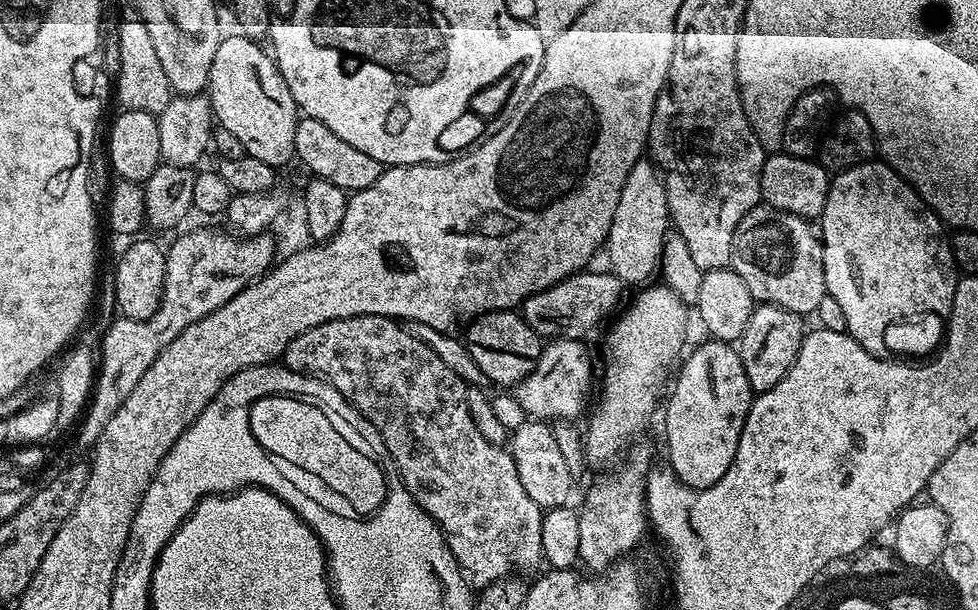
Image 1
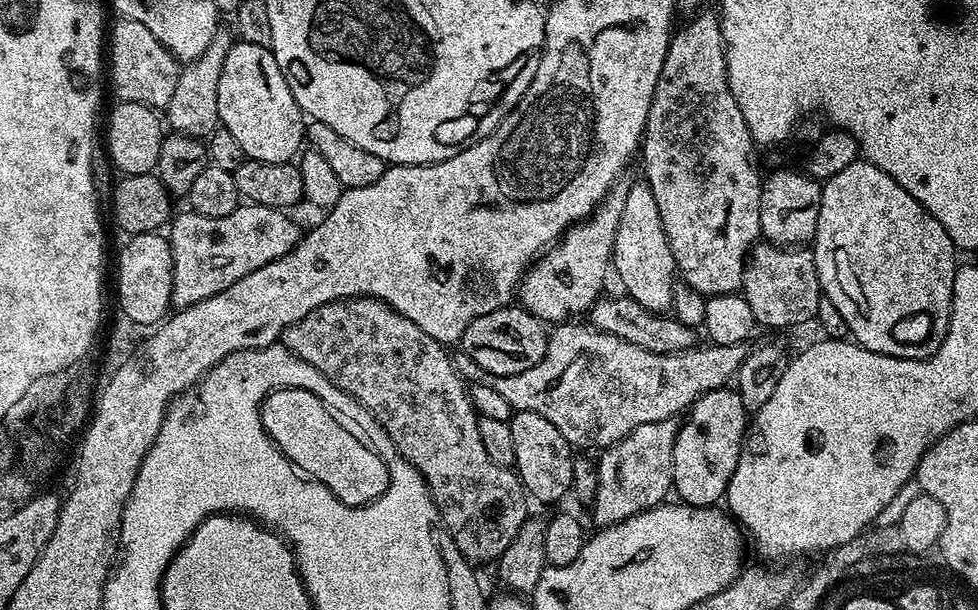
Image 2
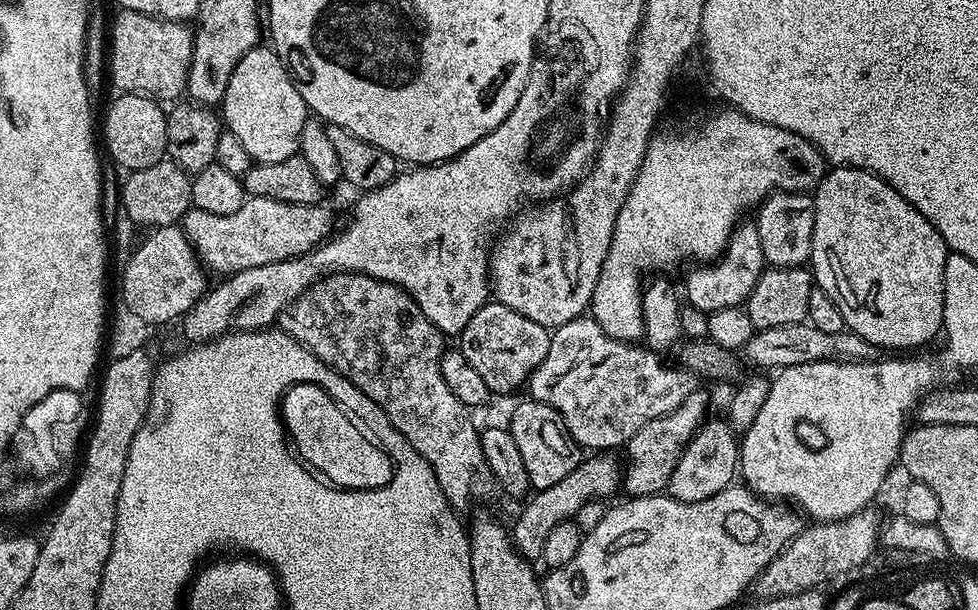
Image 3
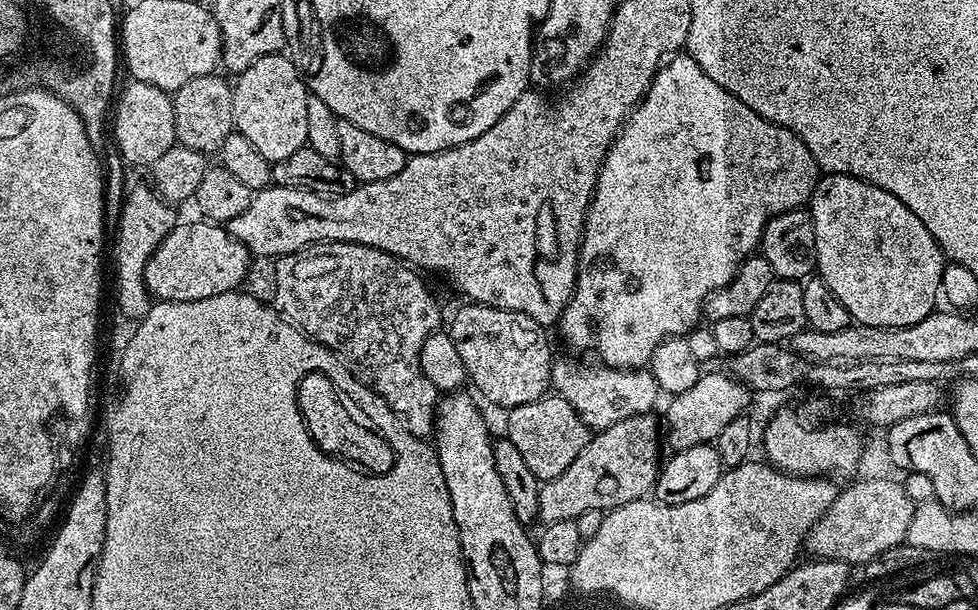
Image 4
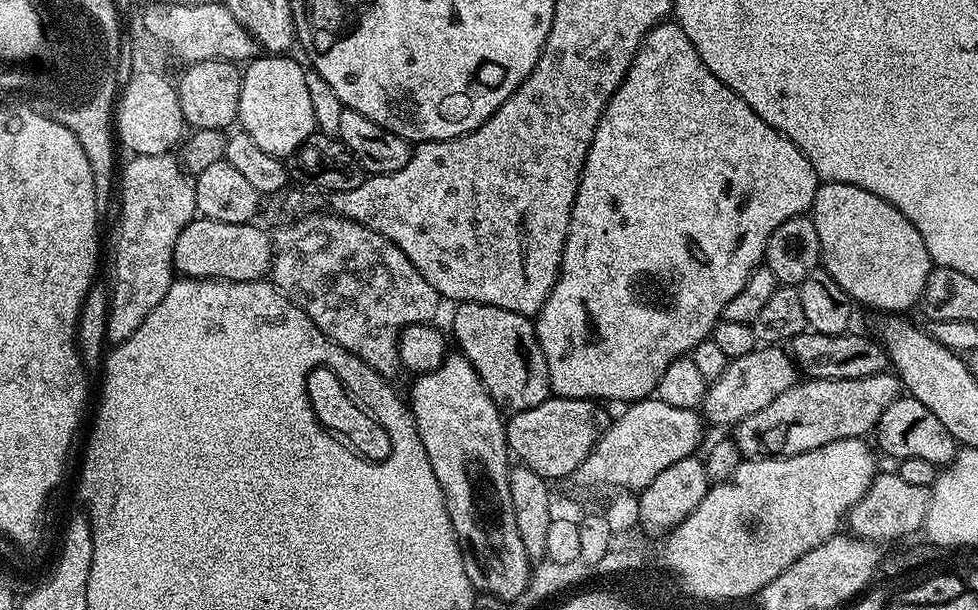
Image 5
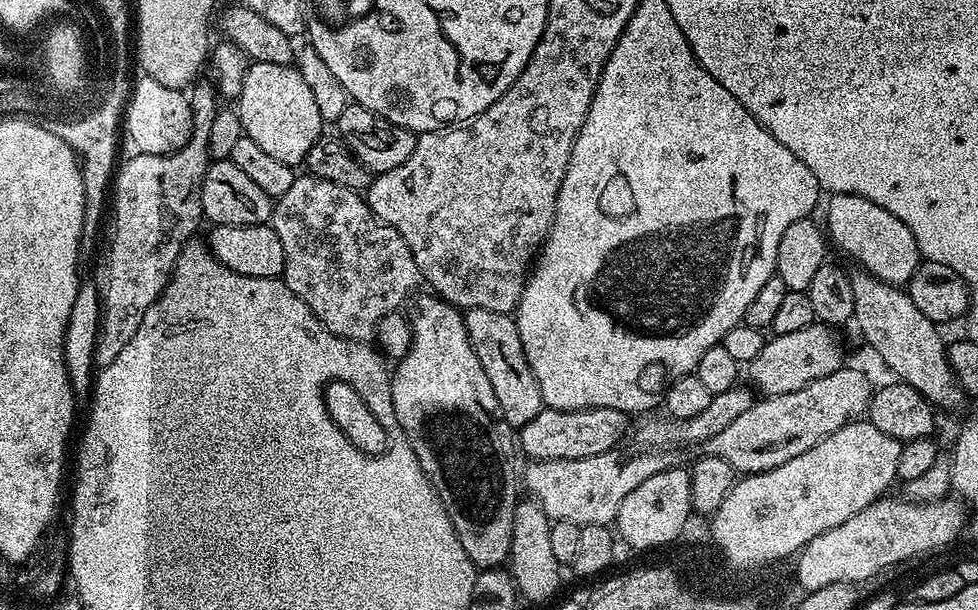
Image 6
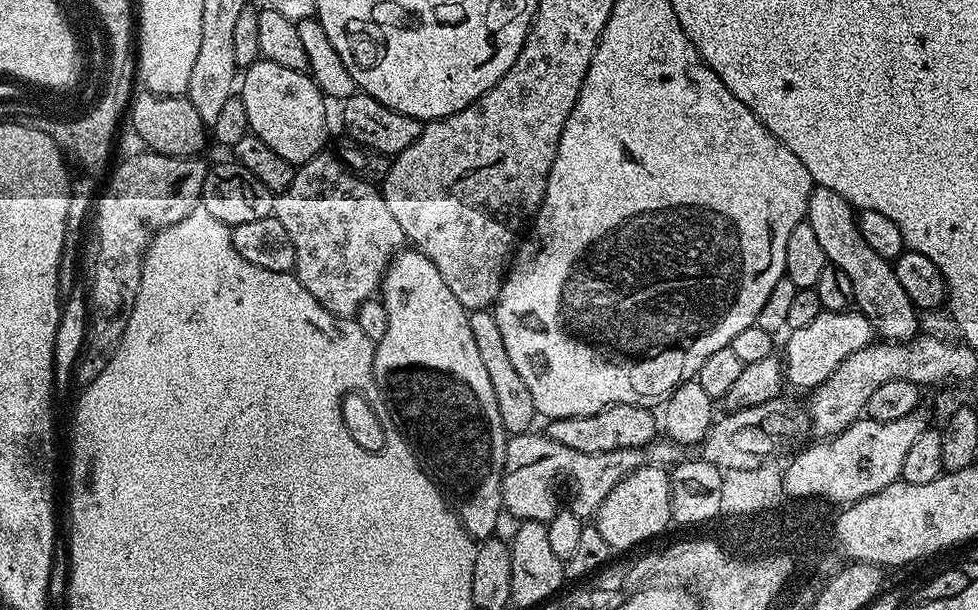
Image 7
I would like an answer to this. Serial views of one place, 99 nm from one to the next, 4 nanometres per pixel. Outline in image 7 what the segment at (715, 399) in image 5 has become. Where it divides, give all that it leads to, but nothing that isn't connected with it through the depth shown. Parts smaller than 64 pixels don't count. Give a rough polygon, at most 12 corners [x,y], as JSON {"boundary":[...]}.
{"boundary":[[859,310],[821,311],[787,333],[789,385],[811,390],[873,343]]}

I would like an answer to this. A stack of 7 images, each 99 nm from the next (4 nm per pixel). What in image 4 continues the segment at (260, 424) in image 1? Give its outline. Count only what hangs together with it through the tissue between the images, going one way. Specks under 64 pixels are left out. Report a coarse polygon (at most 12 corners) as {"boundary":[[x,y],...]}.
{"boundary":[[321,372],[296,385],[316,445],[365,473],[388,472],[396,453],[338,398]]}

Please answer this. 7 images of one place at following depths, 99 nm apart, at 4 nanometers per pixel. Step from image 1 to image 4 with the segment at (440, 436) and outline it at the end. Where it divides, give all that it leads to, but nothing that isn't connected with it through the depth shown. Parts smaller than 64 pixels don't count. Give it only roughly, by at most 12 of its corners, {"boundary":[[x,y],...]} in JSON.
{"boundary":[[337,240],[279,257],[275,307],[414,435],[442,393],[425,277]]}

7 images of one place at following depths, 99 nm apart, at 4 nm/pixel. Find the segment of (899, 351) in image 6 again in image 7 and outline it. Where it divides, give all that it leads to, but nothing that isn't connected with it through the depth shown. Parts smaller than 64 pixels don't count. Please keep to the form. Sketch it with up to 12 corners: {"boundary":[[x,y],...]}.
{"boundary":[[813,187],[806,223],[884,342],[911,341],[918,309],[852,205]]}

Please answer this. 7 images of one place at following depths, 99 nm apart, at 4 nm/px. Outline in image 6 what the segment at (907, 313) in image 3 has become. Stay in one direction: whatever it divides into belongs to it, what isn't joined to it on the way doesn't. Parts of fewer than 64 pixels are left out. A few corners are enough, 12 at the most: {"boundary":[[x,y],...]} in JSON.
{"boundary":[[858,194],[827,200],[827,239],[882,282],[922,259],[902,218]]}

